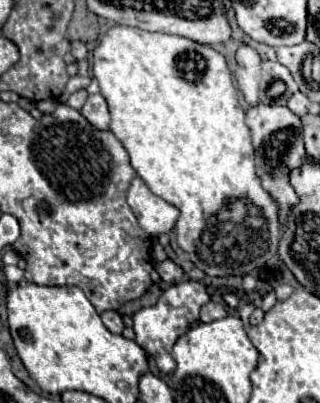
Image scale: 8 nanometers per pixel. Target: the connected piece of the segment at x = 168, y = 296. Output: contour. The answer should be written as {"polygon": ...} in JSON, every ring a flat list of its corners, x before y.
{"polygon":[[183,280,179,284,169,286,163,290,155,306,141,308,139,312,133,314,133,330,135,330,135,342,155,360,157,368,165,374,171,374,175,370,175,362,171,356,171,348,181,334,185,334,191,324,199,320,199,310,203,304,207,304,211,298,207,294,207,288,201,282,195,280]]}

